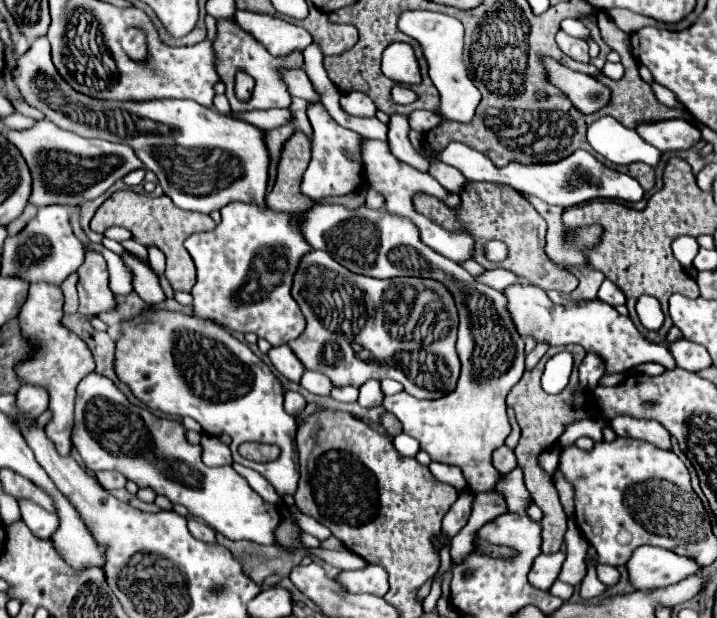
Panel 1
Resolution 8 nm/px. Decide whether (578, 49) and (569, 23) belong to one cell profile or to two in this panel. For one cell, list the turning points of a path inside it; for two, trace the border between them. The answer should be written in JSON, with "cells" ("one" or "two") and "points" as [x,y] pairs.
{"cells":"two","points":[[561,29],[564,32],[566,32],[566,34],[569,34],[574,38],[586,41]]}

